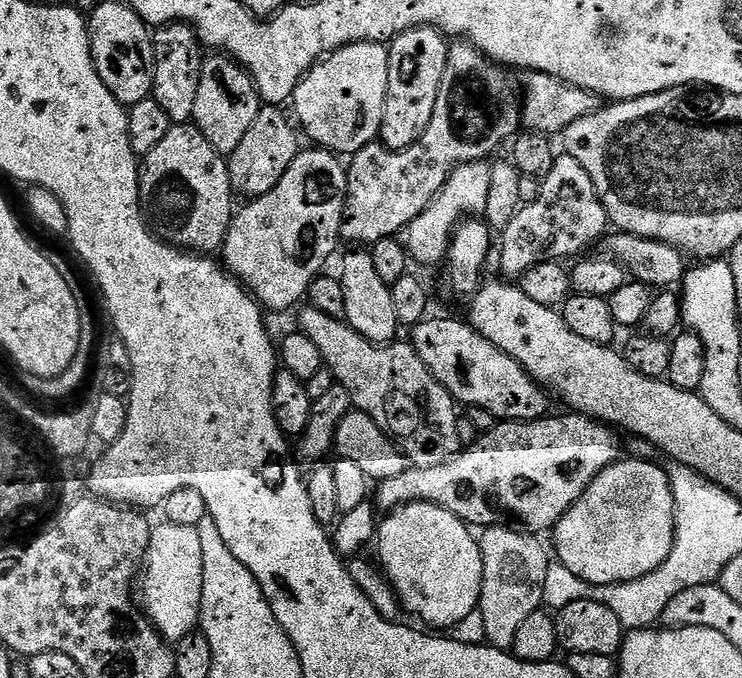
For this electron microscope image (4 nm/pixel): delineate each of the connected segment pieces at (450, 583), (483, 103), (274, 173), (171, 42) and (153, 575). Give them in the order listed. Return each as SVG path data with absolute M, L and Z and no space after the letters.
M404 504L379 521L379 567L395 590L401 609L429 624L424 625L429 629L452 630L480 607L483 562L480 541L472 532L450 510L433 504Z
M456 42L449 47L446 74L442 74L434 118L430 118L430 126L422 138L414 146L397 152L382 143L373 142L351 157L347 165L348 197L344 203L344 221L340 231L347 243L349 240L352 246L371 246L399 237L408 224L430 207L457 167L487 161L488 156L494 155L503 146L504 140L511 141L521 131L522 96L517 81L515 84L507 74L500 64L490 60L472 44Z
M264 104L258 118L254 118L254 126L250 126L249 132L242 137L238 150L234 150L231 156L227 157L230 182L237 197L255 198L270 194L270 190L274 190L274 186L282 182L282 174L290 170L290 162L294 162L296 155L302 151L297 125L290 116L288 121L284 111L283 107L275 104Z
M183 22L157 27L154 32L154 43L156 45L156 69L154 70L151 99L156 100L158 106L162 106L162 110L166 110L166 114L170 114L173 124L189 123L194 114L194 102L198 95L198 81L202 78L205 49L197 38L195 30Z
M160 522L160 525L157 523L153 527L148 558L142 569L138 588L139 591L140 588L144 591L143 611L165 640L175 642L186 638L186 634L197 631L202 606L202 541L198 538L198 530L194 526L174 526Z

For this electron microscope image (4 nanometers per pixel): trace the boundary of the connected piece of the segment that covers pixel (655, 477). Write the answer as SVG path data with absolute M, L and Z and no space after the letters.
M631 458L617 459L616 463L610 465L606 470L602 470L602 474L598 474L594 478L594 482L590 482L586 494L582 494L582 498L578 498L578 502L574 502L574 506L570 506L570 510L566 510L566 514L562 514L562 518L556 524L550 539L556 543L554 556L558 563L566 566L566 570L570 570L570 574L575 574L578 578L582 578L582 582L593 584L599 588L610 586L611 584L632 584L638 578L658 570L658 566L662 566L662 562L666 562L666 558L674 546L674 494L670 486L670 478L667 476L665 469L656 462Z

